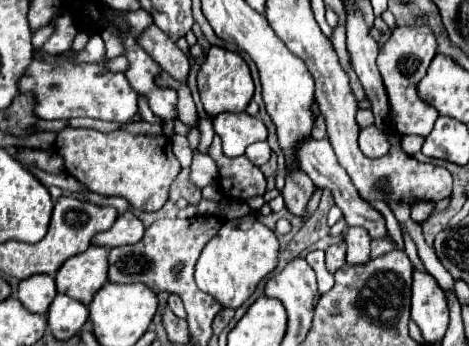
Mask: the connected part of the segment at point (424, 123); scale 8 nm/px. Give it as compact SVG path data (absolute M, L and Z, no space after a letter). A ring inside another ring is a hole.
M399 26L391 38L379 48L379 56L377 56L377 66L383 78L383 86L387 90L387 100L389 100L389 124L387 128L393 134L405 136L405 134L417 134L417 136L429 136L429 132L433 130L433 124L439 116L439 112L435 112L429 104L425 104L419 96L417 96L417 82L425 76L429 62L433 60L437 50L437 40L435 34L429 26Z

